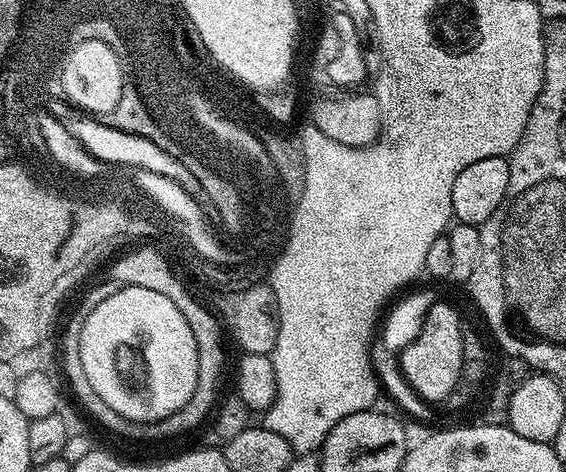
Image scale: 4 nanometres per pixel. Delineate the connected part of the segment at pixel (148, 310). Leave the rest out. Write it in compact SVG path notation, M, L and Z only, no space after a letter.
M136 283L140 284L130 284L127 288L118 288L111 296L104 297L94 309L91 307L86 313L84 330L80 330L80 362L84 362L84 375L92 385L92 390L96 390L96 394L100 394L100 398L104 398L105 405L117 416L130 421L134 426L154 424L157 420L163 420L176 414L176 410L180 410L180 406L184 406L184 402L188 402L188 398L192 398L192 394L196 390L196 370L198 369L196 338L192 338L192 326L188 326L184 314L180 314L180 310L176 310L176 303L172 302L171 298L164 298L164 295L145 283Z

